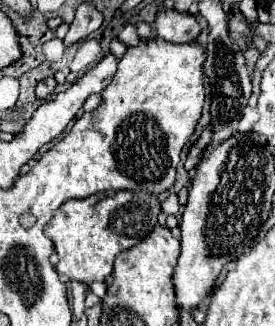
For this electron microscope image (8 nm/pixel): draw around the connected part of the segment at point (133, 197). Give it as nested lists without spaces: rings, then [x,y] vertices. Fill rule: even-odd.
[[[99,193],[89,199],[63,203],[51,219],[51,225],[47,225],[47,237],[55,243],[59,255],[57,273],[65,275],[69,281],[87,285],[95,281],[103,283],[113,273],[115,257],[153,231],[159,211],[159,199],[151,193]]]

